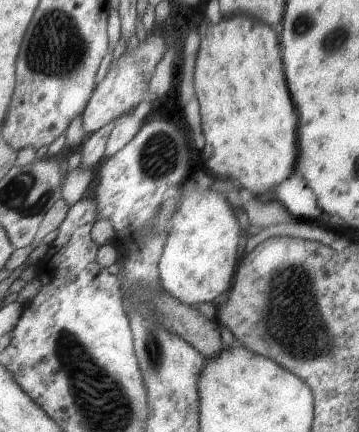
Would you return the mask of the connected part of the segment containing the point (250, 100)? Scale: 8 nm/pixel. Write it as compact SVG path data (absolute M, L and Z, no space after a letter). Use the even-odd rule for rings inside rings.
M237 16L237 18L225 18L221 24L203 24L199 26L201 34L201 50L197 56L197 68L194 72L194 89L201 102L201 118L203 118L203 134L205 134L205 148L203 148L203 158L207 156L207 168L213 170L215 176L229 176L233 182L242 188L247 188L253 192L254 196L271 197L277 184L281 184L285 178L291 176L295 170L295 160L297 160L297 112L291 102L287 84L285 84L285 72L283 72L283 62L281 62L281 48L275 32L269 28L265 22L259 19L247 18L247 16Z

